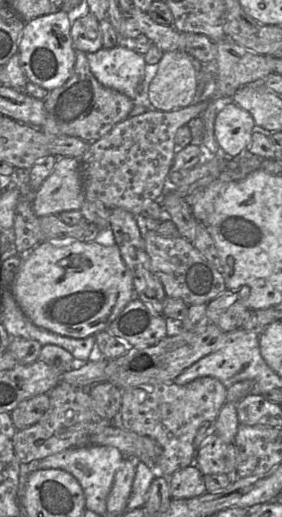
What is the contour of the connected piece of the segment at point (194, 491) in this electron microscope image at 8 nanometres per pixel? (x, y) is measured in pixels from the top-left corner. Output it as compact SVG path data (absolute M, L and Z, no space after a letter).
M194 463L173 473L168 483L171 498L174 499L198 497L206 492L204 475Z

